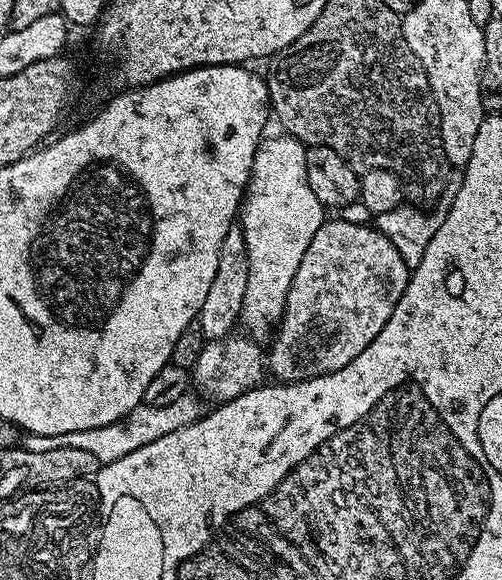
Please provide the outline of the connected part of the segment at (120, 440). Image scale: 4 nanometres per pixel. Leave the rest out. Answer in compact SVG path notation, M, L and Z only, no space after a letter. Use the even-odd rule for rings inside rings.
M189 392L173 400L173 404L164 404L156 410L140 408L132 410L130 415L123 419L121 424L105 424L105 428L89 428L85 432L69 432L61 436L41 436L40 434L24 433L21 438L22 449L29 452L53 452L53 448L81 448L89 452L100 464L113 460L121 460L121 456L129 456L129 452L137 452L137 448L145 448L147 442L161 440L161 436L169 436L169 432L177 432L179 426L193 424L200 409L201 402L194 393ZM192 406L195 410L187 410Z

